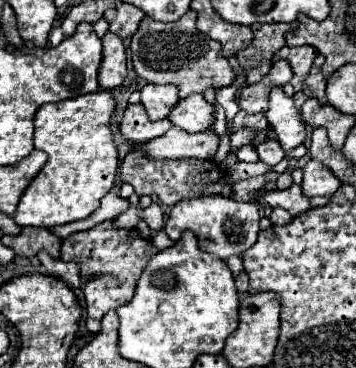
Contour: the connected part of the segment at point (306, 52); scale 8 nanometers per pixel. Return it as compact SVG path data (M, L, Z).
M302 45L302 47L282 47L276 53L276 57L288 61L294 75L304 77L304 75L308 75L308 71L312 67L312 61L316 57L316 49L310 47L310 45Z

